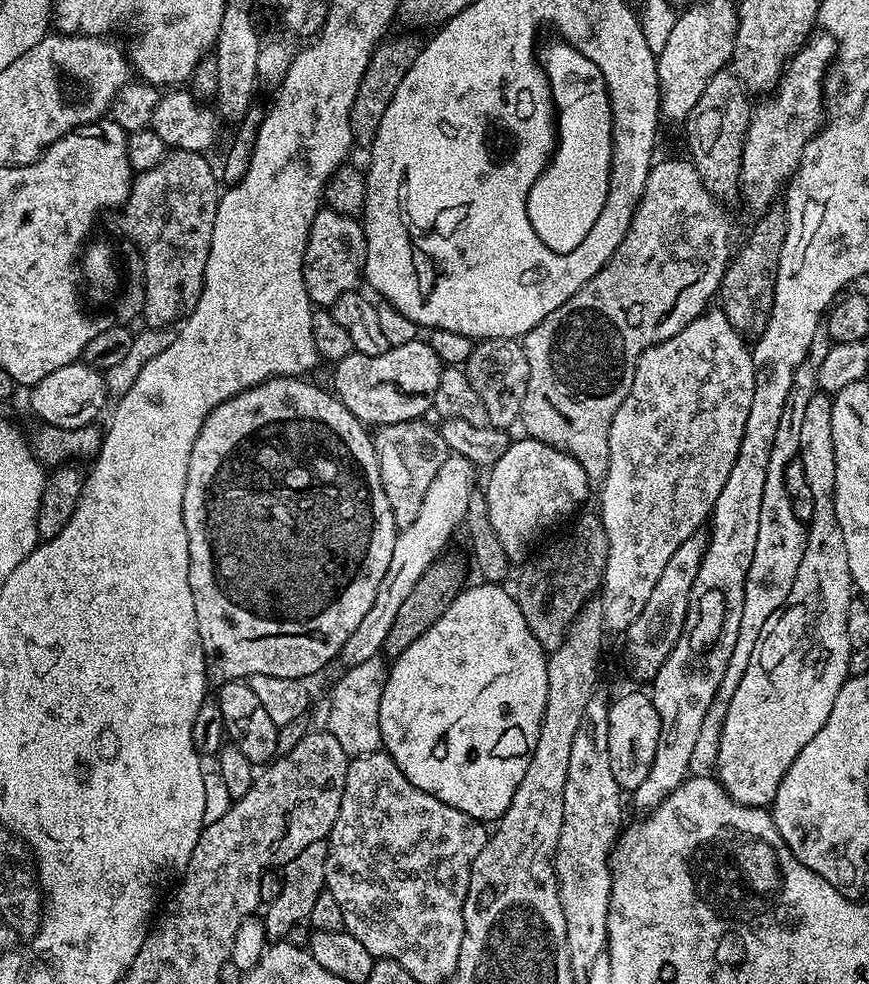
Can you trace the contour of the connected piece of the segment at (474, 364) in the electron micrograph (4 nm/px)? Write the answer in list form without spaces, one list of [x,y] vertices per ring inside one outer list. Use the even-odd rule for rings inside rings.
[[[488,339],[479,341],[464,365],[468,381],[477,391],[486,409],[489,427],[511,429],[520,419],[522,401],[529,385],[529,363],[523,345],[517,340]]]

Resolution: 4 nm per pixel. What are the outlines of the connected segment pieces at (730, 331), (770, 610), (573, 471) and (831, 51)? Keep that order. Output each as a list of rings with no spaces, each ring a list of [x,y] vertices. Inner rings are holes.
[[[722,310],[705,311],[690,326],[686,326],[674,338],[648,348],[638,358],[634,370],[634,382],[630,382],[630,394],[626,394],[626,402],[618,406],[618,414],[614,414],[614,422],[610,422],[610,466],[606,470],[606,478],[599,485],[600,512],[598,519],[604,523],[606,538],[608,539],[608,561],[604,577],[600,583],[598,599],[602,606],[602,622],[605,633],[627,633],[630,626],[634,626],[634,618],[642,614],[642,606],[646,606],[646,598],[654,590],[654,582],[662,578],[662,570],[666,562],[674,555],[674,550],[686,542],[694,533],[701,531],[709,523],[714,502],[718,494],[722,494],[722,486],[726,486],[726,478],[730,478],[730,470],[734,467],[734,458],[738,458],[738,450],[742,446],[742,430],[746,430],[746,418],[750,415],[750,401],[754,398],[754,362],[749,345],[745,337],[726,318]]]
[[[806,362],[798,366],[798,370],[794,372],[794,386],[790,386],[790,394],[786,397],[786,406],[782,410],[782,419],[778,421],[778,431],[774,434],[774,447],[770,450],[770,466],[766,469],[766,490],[762,494],[762,515],[758,517],[758,546],[754,546],[754,562],[750,562],[750,574],[746,574],[744,583],[742,626],[738,626],[738,642],[734,642],[734,654],[730,654],[730,666],[726,666],[726,674],[722,674],[718,694],[714,694],[714,702],[710,702],[710,710],[706,710],[702,730],[698,730],[698,743],[694,745],[694,755],[690,757],[688,767],[693,776],[710,776],[715,773],[718,742],[722,734],[722,722],[730,706],[730,698],[734,698],[734,690],[738,690],[742,674],[746,674],[746,662],[750,662],[750,654],[754,654],[754,642],[758,642],[758,634],[762,634],[766,618],[770,618],[770,614],[774,614],[774,610],[778,610],[786,602],[794,586],[794,574],[798,574],[798,562],[802,562],[802,554],[806,550],[808,529],[805,521],[800,520],[798,514],[794,514],[784,475],[788,463],[800,455],[798,441],[802,431],[802,417],[806,414],[806,405],[810,398],[814,398],[817,390],[817,365]]]
[[[523,439],[509,443],[506,454],[502,454],[487,473],[488,488],[483,489],[494,534],[498,534],[498,542],[502,542],[502,550],[506,550],[512,562],[523,561],[529,555],[528,547],[543,532],[550,531],[564,519],[575,517],[590,487],[586,470],[582,470],[570,454],[541,440]]]
[[[817,31],[808,37],[804,45],[792,55],[788,61],[783,76],[774,91],[761,104],[757,103],[752,110],[748,136],[744,139],[742,150],[742,170],[740,171],[741,185],[748,188],[748,204],[756,214],[763,214],[777,203],[776,195],[783,193],[789,187],[790,181],[795,176],[800,166],[802,150],[814,138],[817,132],[824,127],[826,108],[824,112],[824,75],[828,67],[833,67],[836,58],[836,39],[828,32]]]

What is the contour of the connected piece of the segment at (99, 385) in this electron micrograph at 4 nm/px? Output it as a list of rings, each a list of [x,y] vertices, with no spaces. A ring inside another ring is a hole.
[[[77,362],[61,366],[59,370],[53,370],[46,374],[36,384],[31,385],[28,400],[32,403],[32,412],[40,419],[40,422],[49,424],[55,428],[81,428],[87,424],[99,421],[100,411],[104,408],[104,403],[110,400],[110,393],[105,384],[105,373],[99,368],[93,368],[90,364]]]

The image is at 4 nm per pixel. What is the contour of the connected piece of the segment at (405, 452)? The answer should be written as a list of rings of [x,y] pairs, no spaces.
[[[427,419],[407,420],[382,424],[375,429],[372,445],[376,448],[378,470],[382,478],[382,490],[386,490],[386,499],[390,502],[390,510],[394,514],[397,525],[401,529],[410,526],[418,512],[422,510],[422,500],[426,498],[426,490],[430,490],[430,482],[434,482],[434,474],[442,467],[442,462],[450,454],[446,442],[440,437],[439,427],[428,425]]]

